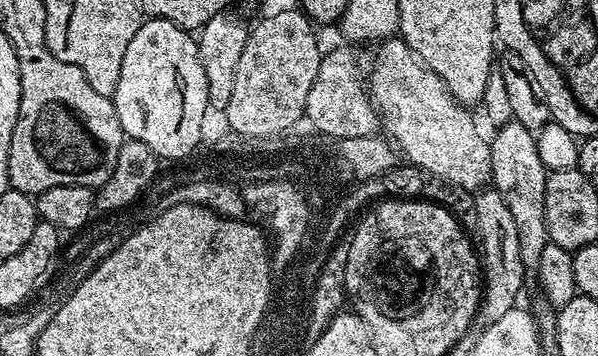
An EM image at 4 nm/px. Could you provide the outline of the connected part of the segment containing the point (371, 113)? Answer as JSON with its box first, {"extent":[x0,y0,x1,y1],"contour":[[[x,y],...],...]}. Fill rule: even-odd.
{"extent":[305,49,380,138],"contour":[[[334,49],[323,56],[320,71],[316,71],[316,83],[308,91],[305,120],[310,125],[317,123],[337,138],[373,137],[379,132],[380,118],[367,90],[358,82],[358,61],[350,49]]]}

